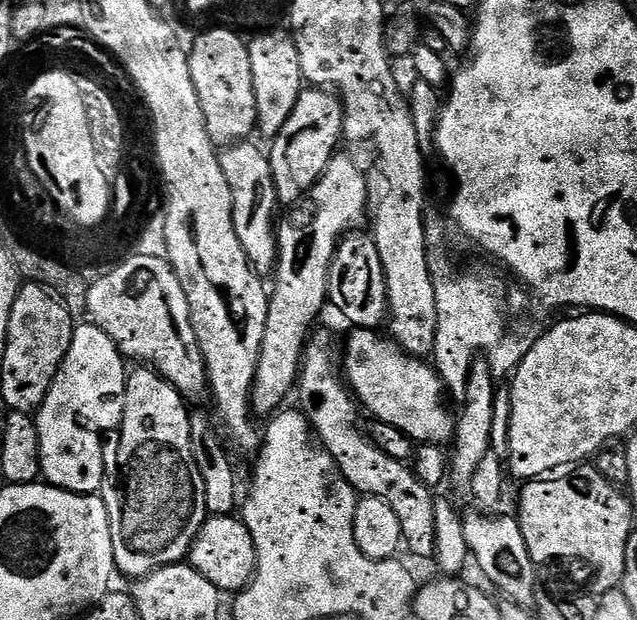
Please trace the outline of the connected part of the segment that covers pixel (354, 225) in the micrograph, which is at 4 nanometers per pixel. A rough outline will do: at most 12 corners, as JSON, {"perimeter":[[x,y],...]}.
{"perimeter":[[333,157],[277,226],[278,264],[251,393],[257,416],[297,386],[328,305],[338,243],[372,189]]}

